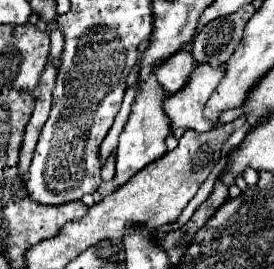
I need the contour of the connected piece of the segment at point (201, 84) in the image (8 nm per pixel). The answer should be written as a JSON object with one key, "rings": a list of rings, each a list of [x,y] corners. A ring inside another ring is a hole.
{"rings":[[[197,64],[197,68],[193,70],[187,86],[181,92],[177,92],[177,94],[173,94],[165,100],[165,112],[171,118],[171,128],[193,128],[193,130],[199,130],[199,132],[211,130],[213,124],[207,122],[207,118],[203,116],[203,108],[205,108],[205,102],[209,100],[209,96],[213,94],[213,90],[217,88],[221,78],[223,78],[223,66],[213,68],[209,64]]]}

